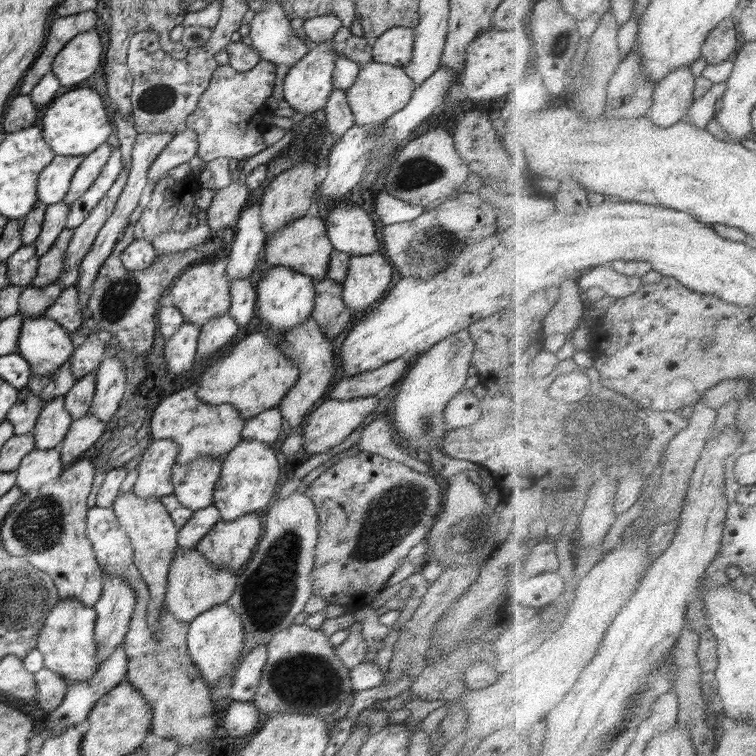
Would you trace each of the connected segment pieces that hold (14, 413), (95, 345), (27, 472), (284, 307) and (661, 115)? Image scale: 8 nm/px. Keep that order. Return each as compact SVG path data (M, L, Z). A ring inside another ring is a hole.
M28 387L18 391L16 404L8 411L7 420L13 424L15 434L20 436L33 432L45 402L40 400Z
M90 333L83 344L80 344L72 353L68 364L71 366L75 379L95 372L108 353L106 341L100 340L98 335Z
M58 448L34 449L22 457L20 466L15 470L17 474L15 485L24 493L38 490L58 478L64 470L64 465Z
M273 266L265 272L256 286L259 318L269 328L269 333L283 333L311 317L315 305L315 284L310 276L294 272L286 266Z
M693 65L673 70L657 84L652 120L662 128L672 128L686 120L697 101L698 76Z

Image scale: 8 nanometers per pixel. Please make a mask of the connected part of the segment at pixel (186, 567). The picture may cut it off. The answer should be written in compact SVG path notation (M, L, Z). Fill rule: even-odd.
M178 546L173 556L167 578L165 608L182 622L192 623L200 614L214 606L227 604L237 585L237 576L224 567L210 562L200 551Z

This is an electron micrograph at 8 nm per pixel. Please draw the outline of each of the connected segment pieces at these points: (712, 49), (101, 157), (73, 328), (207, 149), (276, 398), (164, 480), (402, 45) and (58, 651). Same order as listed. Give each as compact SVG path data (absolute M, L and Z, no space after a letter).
M734 17L727 18L719 24L703 46L704 58L710 65L717 65L728 60L736 48L740 46L738 40L738 30L736 30L736 20Z
M105 143L83 158L82 163L72 178L69 187L70 191L68 191L62 201L70 205L76 202L76 199L82 197L82 195L90 189L90 186L92 186L96 178L98 178L98 174L102 172L104 165L108 163L108 159L110 159L110 155L112 155L112 148L113 146Z
M76 285L64 288L56 302L45 312L46 317L59 322L71 335L75 334L82 324L78 295L79 290Z
M262 59L252 70L237 71L229 64L218 65L212 73L208 88L200 95L196 110L184 120L184 127L192 130L198 140L197 156L204 162L216 158L247 160L268 148L264 144L263 134L268 128L266 118L269 114L267 99L275 89L277 66Z
M260 331L251 333L204 368L198 376L198 398L212 406L231 405L244 419L278 407L299 377L299 366Z
M153 439L142 451L139 475L131 491L142 498L172 495L171 468L177 463L179 446L172 440Z
M395 26L371 41L372 61L403 67L412 58L414 29Z
M74 598L58 599L37 638L37 649L45 656L44 667L69 683L93 678L100 667L94 641L96 618L94 607L88 608Z

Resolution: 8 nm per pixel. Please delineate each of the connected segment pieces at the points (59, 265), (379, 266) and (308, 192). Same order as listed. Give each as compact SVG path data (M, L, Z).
M64 228L50 251L39 258L37 275L31 282L32 287L45 287L59 280L64 270L64 255L73 232L74 229Z
M373 252L367 255L350 255L348 261L348 274L346 280L342 282L342 300L344 304L355 315L368 313L372 308L372 304L378 304L378 300L382 300L384 292L388 290L392 282L392 265L384 259L379 252Z
M302 160L296 166L292 166L290 170L281 172L270 184L264 185L264 194L259 201L261 202L261 219L266 241L269 234L308 214L310 206L316 203L316 169L316 164L312 164L310 160Z

